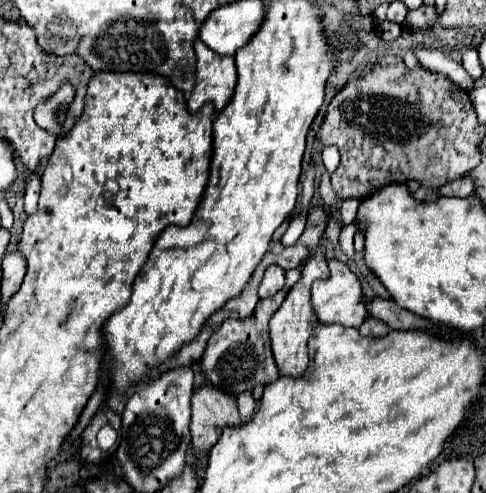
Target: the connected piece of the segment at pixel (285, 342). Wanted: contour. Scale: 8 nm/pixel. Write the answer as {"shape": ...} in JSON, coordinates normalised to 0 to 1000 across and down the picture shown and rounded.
{"shape":[[[667,509],[642,513],[630,525],[630,533],[621,538],[617,570],[593,590],[584,615],[576,619],[576,627],[556,647],[556,696],[560,696],[560,712],[564,712],[568,740],[576,748],[576,761],[617,765],[634,748],[638,728],[634,728],[630,692],[634,692],[642,667],[654,659],[650,635],[642,631],[642,615],[638,615],[638,582],[650,566],[675,566],[675,558],[679,558],[679,550],[675,550],[675,529],[667,521]]]}

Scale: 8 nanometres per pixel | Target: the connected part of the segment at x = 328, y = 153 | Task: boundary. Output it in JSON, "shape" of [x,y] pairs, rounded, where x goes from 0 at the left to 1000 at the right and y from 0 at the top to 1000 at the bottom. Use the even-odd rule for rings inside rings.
{"shape":[[[671,298],[663,306],[663,327],[667,327],[675,351],[687,351],[691,339],[695,339],[695,302],[691,298]]]}

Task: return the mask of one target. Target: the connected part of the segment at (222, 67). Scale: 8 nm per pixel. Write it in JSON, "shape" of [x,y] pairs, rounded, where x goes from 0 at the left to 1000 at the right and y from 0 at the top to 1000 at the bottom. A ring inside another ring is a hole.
{"shape":[[[412,79],[399,87],[403,108],[403,172],[387,201],[387,221],[403,229],[420,209],[440,209],[453,225],[469,213],[486,176],[486,136],[481,116],[444,112]]]}

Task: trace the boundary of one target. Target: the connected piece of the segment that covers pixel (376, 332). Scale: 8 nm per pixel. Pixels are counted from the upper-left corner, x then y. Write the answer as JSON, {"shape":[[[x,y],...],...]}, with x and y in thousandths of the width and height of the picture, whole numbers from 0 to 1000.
{"shape":[[[757,643],[753,651],[749,651],[749,659],[737,667],[741,671],[741,680],[765,680],[765,684],[790,684],[790,680],[798,680],[802,675],[802,663],[790,655],[790,651],[782,651],[782,647],[770,647],[770,643]]]}

